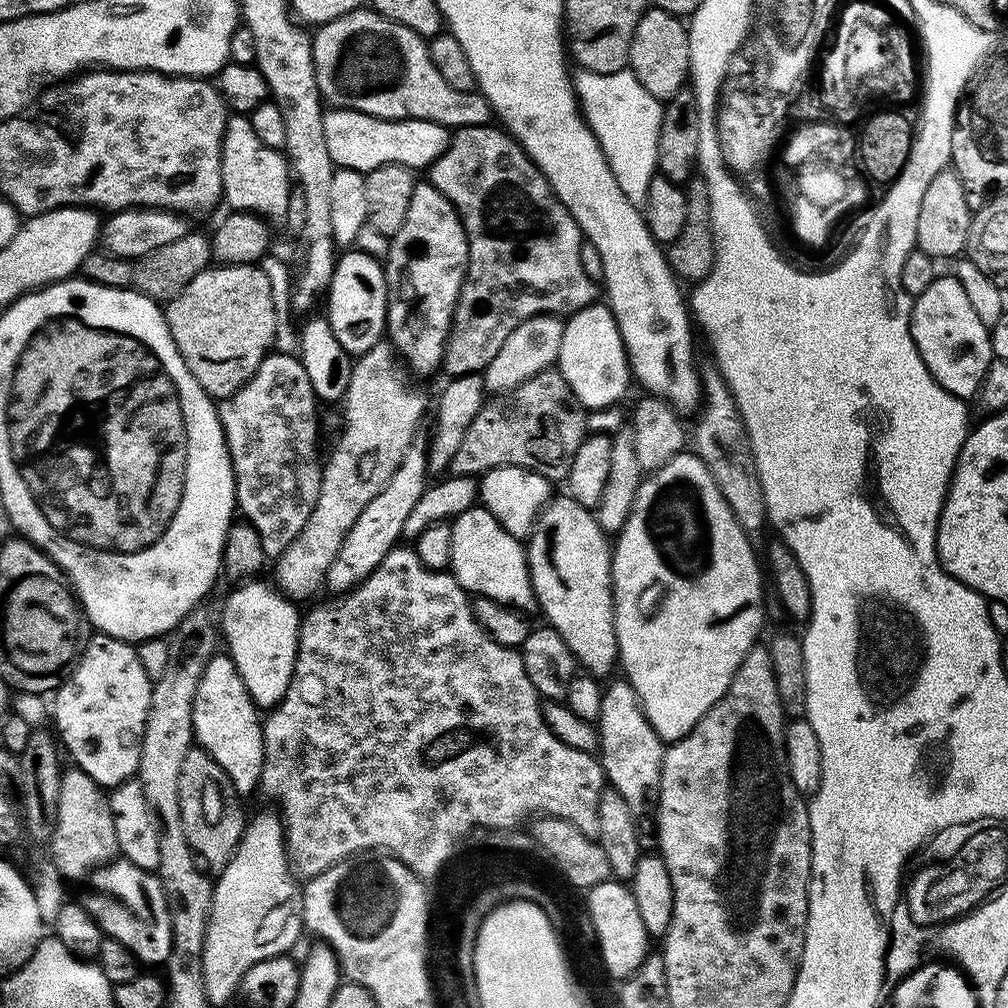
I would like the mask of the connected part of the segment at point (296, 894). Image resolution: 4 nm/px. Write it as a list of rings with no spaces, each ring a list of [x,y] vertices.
[[[273,816],[247,821],[234,858],[218,873],[212,886],[202,970],[208,1001],[214,1006],[237,995],[240,980],[255,963],[291,953],[300,932],[305,931],[302,884],[290,863],[281,821]]]

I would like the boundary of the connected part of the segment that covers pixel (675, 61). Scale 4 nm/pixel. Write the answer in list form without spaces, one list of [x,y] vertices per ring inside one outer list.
[[[649,7],[638,18],[638,26],[634,26],[634,38],[630,42],[628,68],[646,86],[648,93],[656,100],[667,102],[675,92],[681,91],[689,79],[688,63],[690,62],[690,46],[685,21],[679,16],[670,14],[661,8]]]

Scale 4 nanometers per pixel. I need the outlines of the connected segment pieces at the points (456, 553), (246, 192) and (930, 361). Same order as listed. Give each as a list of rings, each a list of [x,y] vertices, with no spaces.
[[[473,506],[451,521],[452,562],[450,571],[465,592],[485,596],[521,610],[537,607],[528,569],[525,545],[515,540],[483,506]]]
[[[244,114],[229,115],[220,151],[222,200],[232,210],[247,210],[265,218],[282,218],[288,209],[290,165],[283,151],[266,146],[258,138],[251,119]]]
[[[937,275],[934,282],[912,302],[912,337],[926,362],[926,370],[950,394],[961,398],[975,397],[982,378],[994,359],[990,329],[982,326],[978,314],[970,307],[966,290],[955,275]]]

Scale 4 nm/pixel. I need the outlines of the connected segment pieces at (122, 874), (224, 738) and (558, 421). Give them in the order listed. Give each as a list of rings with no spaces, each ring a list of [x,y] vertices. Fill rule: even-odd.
[[[117,858],[110,864],[104,864],[91,873],[92,892],[82,900],[89,914],[100,924],[100,929],[105,937],[122,942],[122,946],[130,946],[130,950],[139,958],[141,965],[160,964],[167,965],[168,956],[172,953],[172,923],[170,922],[170,910],[168,899],[164,893],[164,887],[160,884],[159,875],[142,870],[134,866],[134,862],[123,858]]]
[[[217,654],[213,656],[206,670],[202,674],[202,682],[198,682],[198,694],[194,694],[194,706],[192,707],[192,730],[195,739],[201,745],[207,747],[213,754],[229,752],[232,757],[226,760],[228,776],[234,782],[236,791],[241,797],[248,798],[260,786],[260,775],[264,769],[264,733],[262,731],[262,720],[258,715],[258,709],[252,703],[250,694],[234,666],[231,656],[227,654]]]
[[[555,367],[548,368],[545,372],[534,374],[534,378],[522,382],[514,390],[489,399],[480,407],[478,418],[470,422],[470,430],[466,430],[462,446],[458,446],[458,454],[454,454],[454,462],[450,462],[448,472],[454,476],[479,477],[491,468],[518,466],[529,468],[553,482],[567,481],[568,467],[572,464],[574,454],[578,454],[578,446],[586,435],[585,415],[585,409],[577,402],[566,378],[562,378]]]

